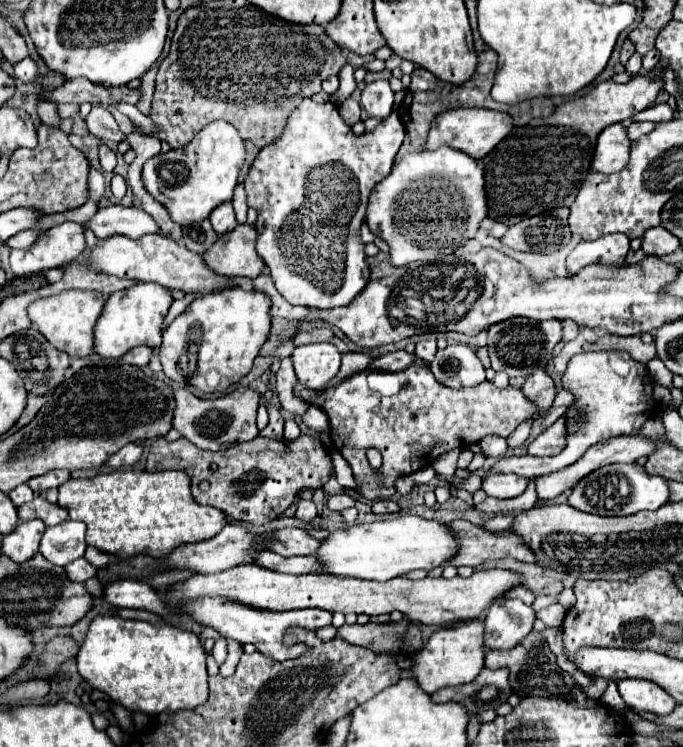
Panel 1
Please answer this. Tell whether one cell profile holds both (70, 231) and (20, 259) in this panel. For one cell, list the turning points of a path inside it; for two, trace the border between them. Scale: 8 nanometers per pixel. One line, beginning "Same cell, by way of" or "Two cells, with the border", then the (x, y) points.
Same cell, by way of (41, 265), (18, 261)

